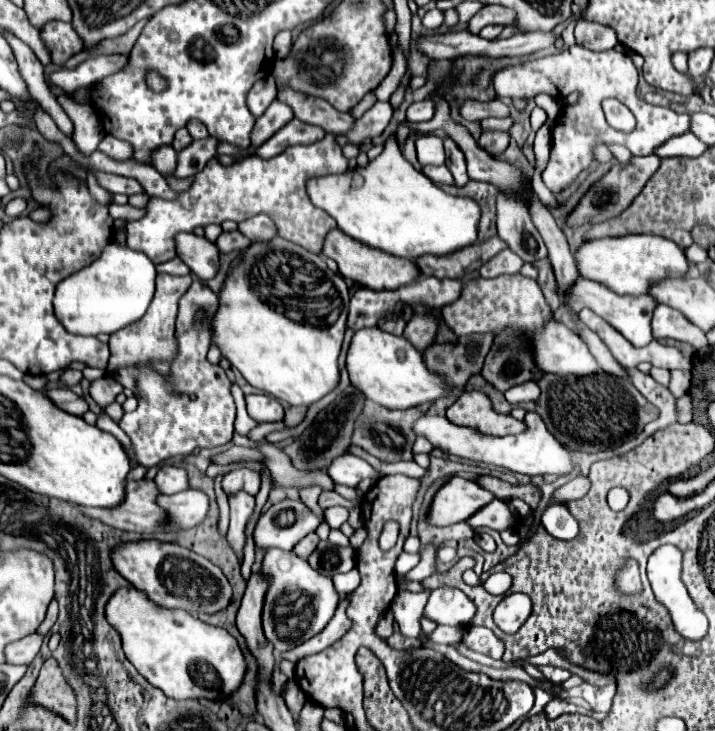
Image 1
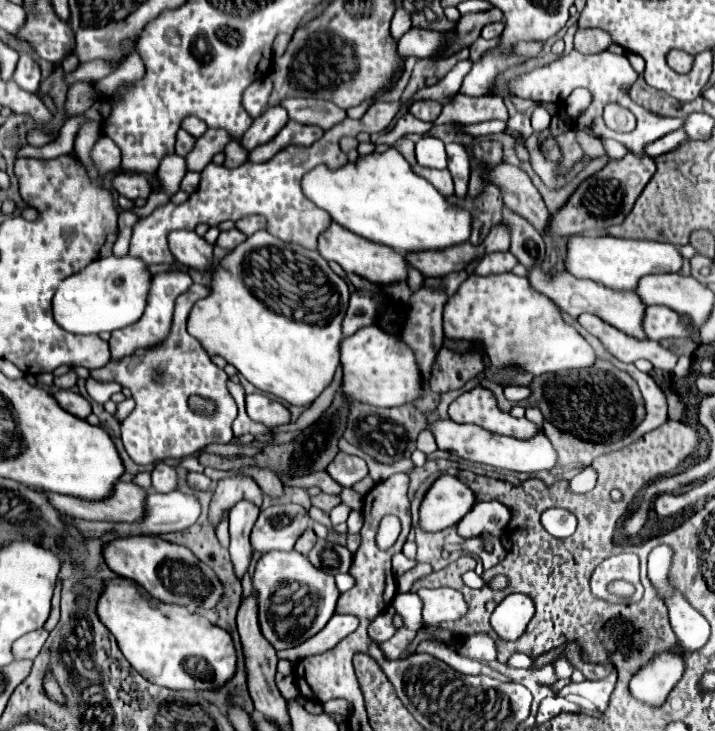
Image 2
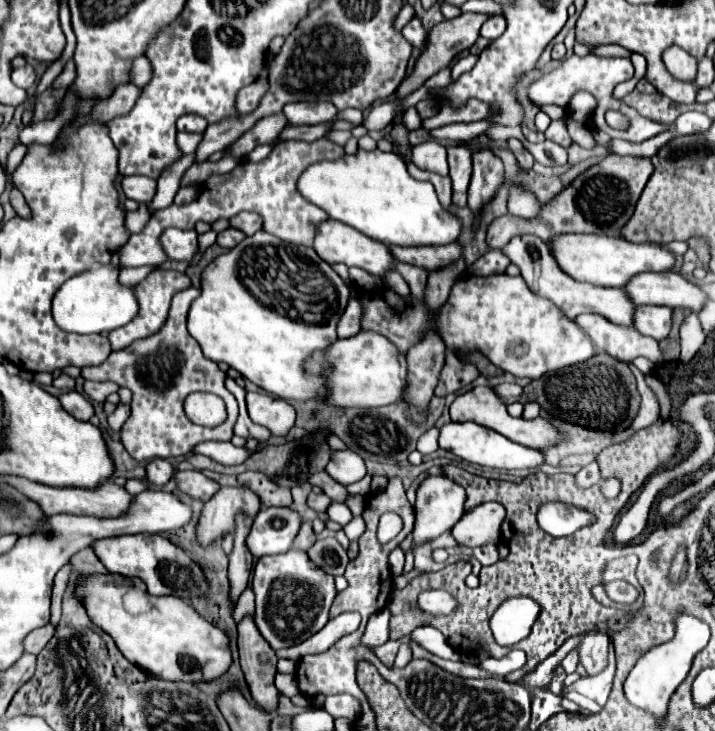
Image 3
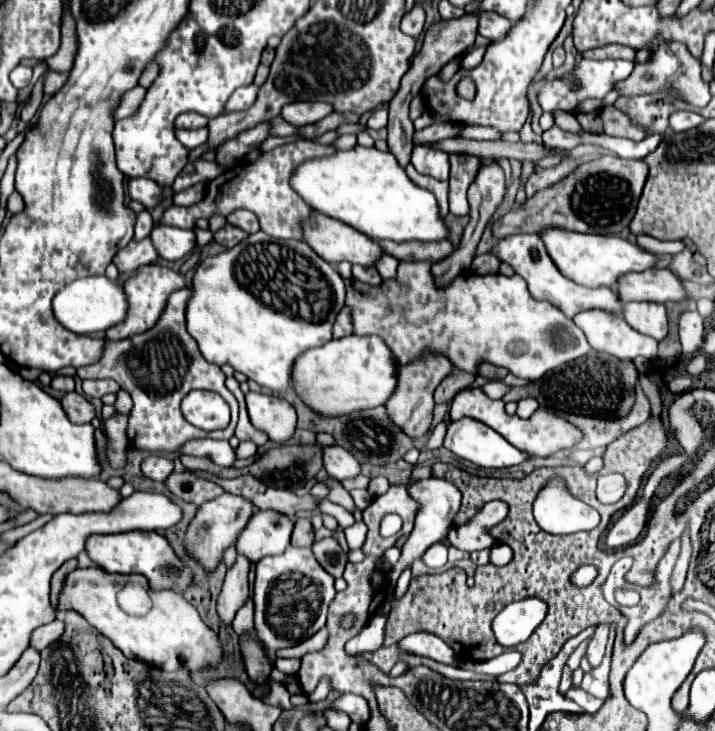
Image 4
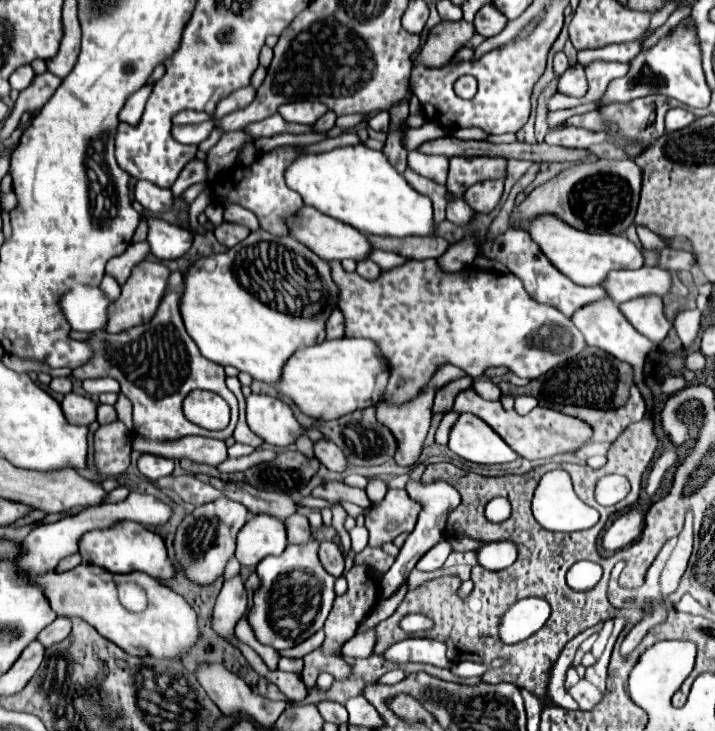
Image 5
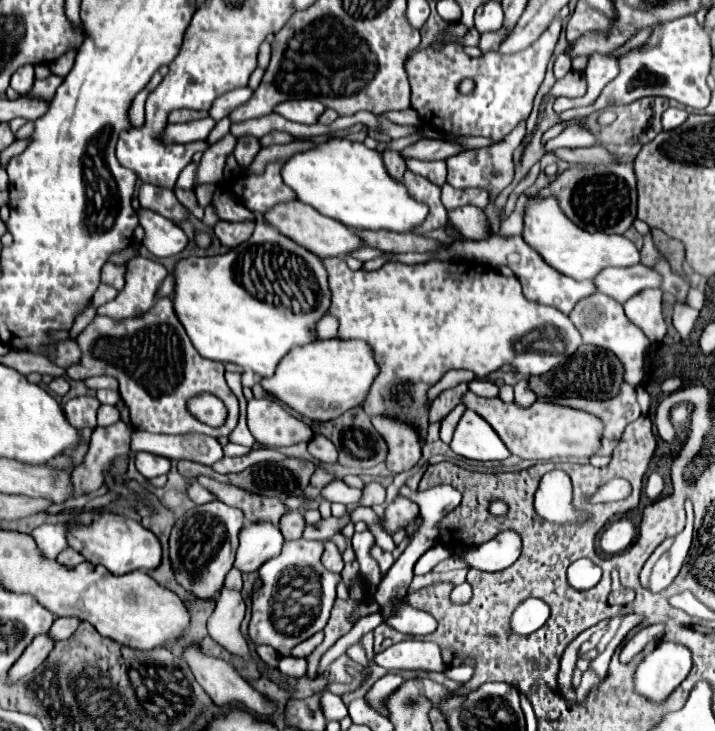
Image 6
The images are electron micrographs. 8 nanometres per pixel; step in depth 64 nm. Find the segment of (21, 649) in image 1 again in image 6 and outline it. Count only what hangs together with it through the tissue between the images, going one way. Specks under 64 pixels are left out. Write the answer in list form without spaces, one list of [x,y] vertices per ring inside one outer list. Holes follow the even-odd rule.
[[[56,618],[48,634],[58,642],[58,640],[64,640],[64,638],[70,638],[76,632],[78,626],[80,626],[78,618]]]

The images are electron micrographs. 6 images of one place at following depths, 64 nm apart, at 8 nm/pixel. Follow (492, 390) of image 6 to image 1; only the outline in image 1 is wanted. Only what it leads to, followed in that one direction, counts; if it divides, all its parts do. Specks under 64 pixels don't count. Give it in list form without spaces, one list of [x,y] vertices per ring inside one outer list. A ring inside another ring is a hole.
[[[530,380],[530,382],[524,382],[516,388],[508,388],[508,392],[504,392],[504,396],[510,404],[530,402],[530,400],[536,400],[536,396],[540,396],[540,388],[536,388],[536,384]]]

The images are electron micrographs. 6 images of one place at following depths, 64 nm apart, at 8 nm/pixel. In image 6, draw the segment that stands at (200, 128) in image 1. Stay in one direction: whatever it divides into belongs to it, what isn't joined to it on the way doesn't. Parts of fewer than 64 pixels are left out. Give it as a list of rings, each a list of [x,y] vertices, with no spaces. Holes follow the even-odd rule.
[[[172,110],[168,114],[168,122],[190,122],[198,118],[206,118],[208,112],[198,112],[198,110]]]

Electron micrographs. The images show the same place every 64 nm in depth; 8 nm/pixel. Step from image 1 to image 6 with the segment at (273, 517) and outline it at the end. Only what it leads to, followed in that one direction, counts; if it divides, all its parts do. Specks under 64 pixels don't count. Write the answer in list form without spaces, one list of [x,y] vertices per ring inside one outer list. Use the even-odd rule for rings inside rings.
[[[270,522],[250,524],[240,532],[240,546],[234,568],[238,568],[242,574],[256,572],[264,562],[280,554],[282,544],[284,536],[278,526]]]

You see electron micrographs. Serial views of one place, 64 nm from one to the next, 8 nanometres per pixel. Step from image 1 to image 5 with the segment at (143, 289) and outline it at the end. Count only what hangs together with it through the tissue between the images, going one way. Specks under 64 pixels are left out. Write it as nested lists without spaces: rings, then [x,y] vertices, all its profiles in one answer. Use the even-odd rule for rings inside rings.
[[[88,286],[76,288],[60,300],[64,316],[76,332],[94,332],[102,328],[108,322],[108,304],[110,300],[100,288]]]

